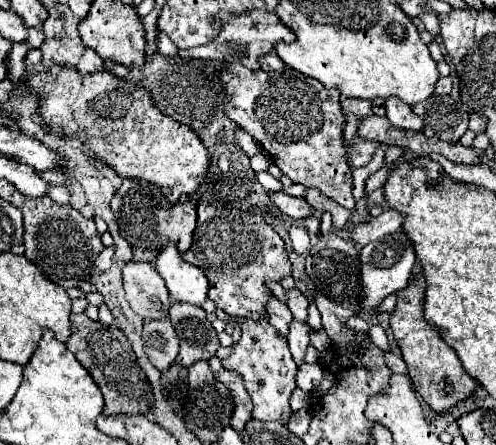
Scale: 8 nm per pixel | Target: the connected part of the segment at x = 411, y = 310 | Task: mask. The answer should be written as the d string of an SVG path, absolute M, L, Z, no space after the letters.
M415 273L409 279L407 287L397 293L397 305L395 311L391 313L389 323L393 337L403 353L403 361L407 363L413 389L435 413L447 413L455 403L467 399L475 391L477 383L465 373L455 351L447 347L441 335L423 319L423 291L425 291L423 273Z

